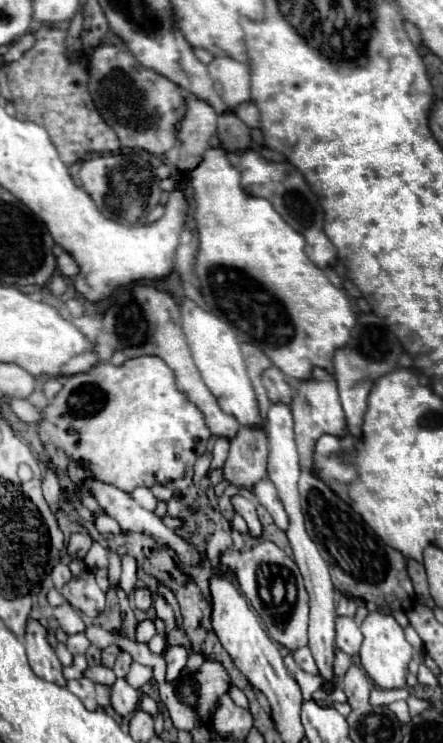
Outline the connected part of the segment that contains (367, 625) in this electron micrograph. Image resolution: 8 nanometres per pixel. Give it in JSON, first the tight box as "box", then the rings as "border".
{"box":[361,612,413,690],"border":[[[369,612],[361,624],[361,632],[365,636],[361,644],[361,666],[369,674],[369,678],[383,690],[403,688],[407,678],[407,666],[413,658],[413,646],[405,640],[405,632],[399,622],[391,614],[383,612]]]}

